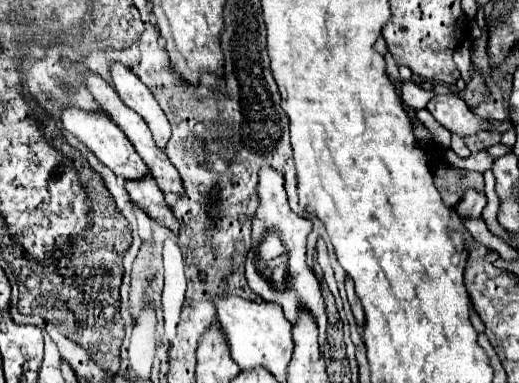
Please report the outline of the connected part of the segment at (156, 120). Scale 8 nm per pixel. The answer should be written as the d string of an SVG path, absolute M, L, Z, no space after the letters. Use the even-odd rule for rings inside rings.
M119 62L113 64L111 76L113 76L113 86L115 86L119 98L123 100L123 104L127 108L135 110L147 122L149 130L153 132L155 144L161 150L165 150L165 146L171 138L171 128L169 128L165 112L159 108L151 90L131 70L127 70Z

